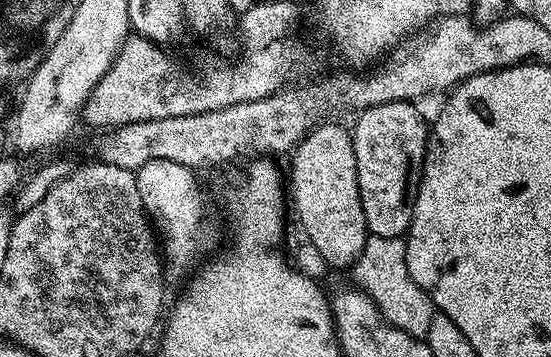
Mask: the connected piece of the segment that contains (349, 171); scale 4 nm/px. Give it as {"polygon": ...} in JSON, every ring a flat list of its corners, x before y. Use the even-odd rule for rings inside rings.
{"polygon":[[323,122,303,138,298,147,293,149,288,172,288,200,292,212,298,215,298,224,306,231,312,247,326,264,334,268,349,269,361,256,368,237,364,222,364,206,360,202,360,186,356,174,356,154,354,137,349,127,341,128,338,122]]}

